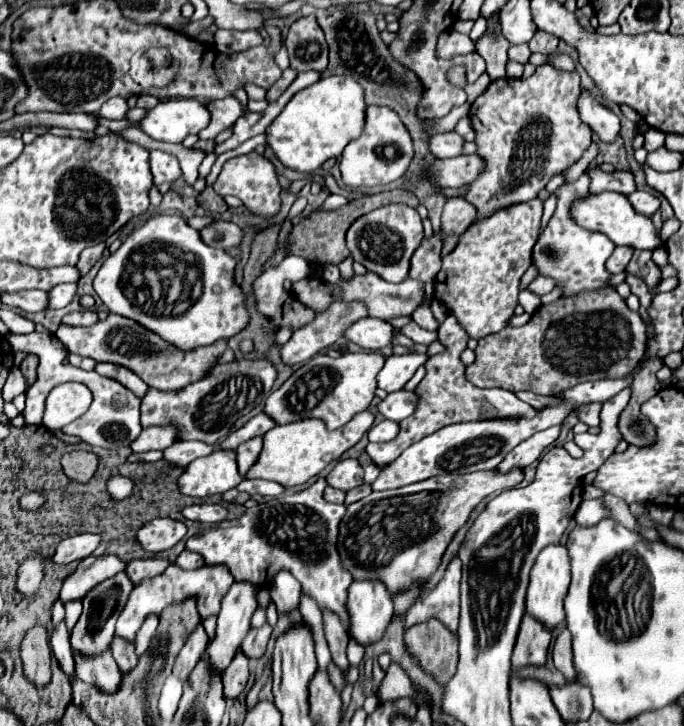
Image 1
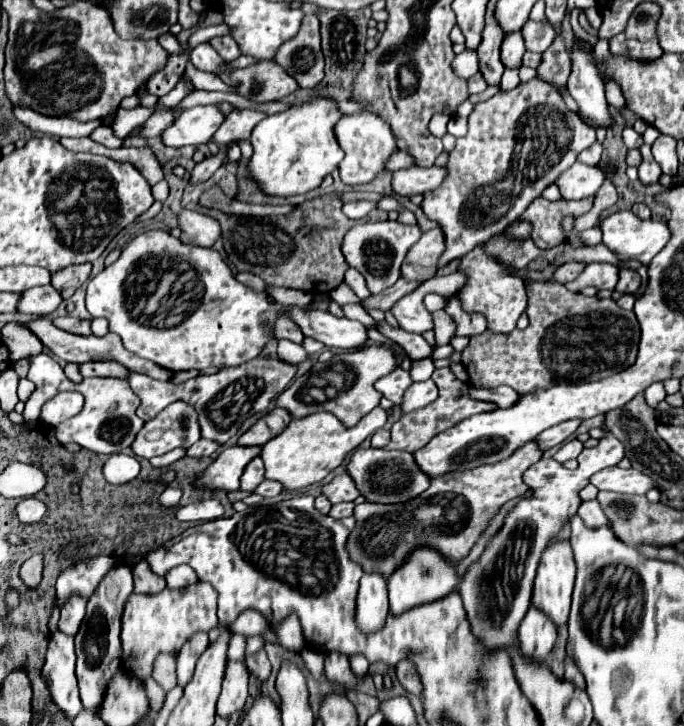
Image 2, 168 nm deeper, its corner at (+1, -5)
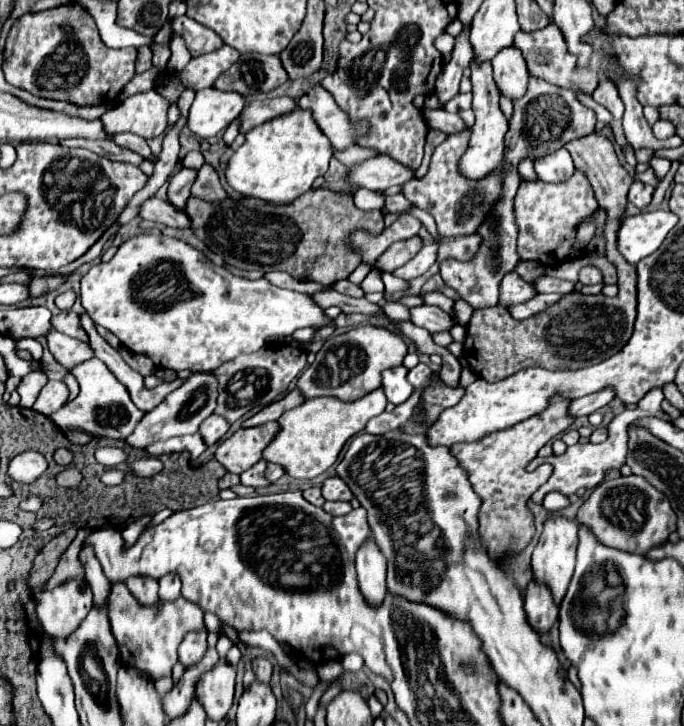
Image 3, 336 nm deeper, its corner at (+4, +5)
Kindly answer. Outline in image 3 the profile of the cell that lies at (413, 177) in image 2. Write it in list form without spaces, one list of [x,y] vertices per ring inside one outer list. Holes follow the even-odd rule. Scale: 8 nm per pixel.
[[[382,154],[350,168],[350,186],[368,190],[386,190],[390,186],[406,184],[414,178],[416,170],[400,164],[398,160]]]

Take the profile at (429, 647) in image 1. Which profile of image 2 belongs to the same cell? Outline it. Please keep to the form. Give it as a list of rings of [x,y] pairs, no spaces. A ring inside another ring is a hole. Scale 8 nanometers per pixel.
[[[401,660],[401,662],[397,664],[395,672],[397,672],[397,680],[401,682],[401,686],[403,686],[407,692],[411,692],[411,694],[415,694],[415,696],[421,696],[423,686],[421,686],[421,680],[419,680],[419,676],[417,676],[411,660]]]

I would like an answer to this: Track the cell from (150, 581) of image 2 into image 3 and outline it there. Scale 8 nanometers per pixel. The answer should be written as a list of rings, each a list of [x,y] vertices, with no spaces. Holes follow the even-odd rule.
[[[132,576],[126,580],[130,592],[138,598],[140,604],[156,604],[158,600],[158,580],[148,576]]]

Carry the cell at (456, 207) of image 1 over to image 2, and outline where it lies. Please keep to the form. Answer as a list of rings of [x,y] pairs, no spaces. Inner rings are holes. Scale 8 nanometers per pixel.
[[[433,228],[421,236],[421,240],[407,252],[403,260],[401,276],[409,280],[429,280],[437,274],[437,260],[445,250],[441,228]]]

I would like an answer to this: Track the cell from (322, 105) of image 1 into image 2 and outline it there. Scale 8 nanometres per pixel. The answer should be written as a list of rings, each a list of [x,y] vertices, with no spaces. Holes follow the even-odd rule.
[[[313,98],[311,102],[267,116],[251,134],[253,156],[247,164],[247,178],[267,196],[291,198],[315,190],[343,160],[343,150],[333,134],[333,126],[339,118],[341,112],[329,98]]]

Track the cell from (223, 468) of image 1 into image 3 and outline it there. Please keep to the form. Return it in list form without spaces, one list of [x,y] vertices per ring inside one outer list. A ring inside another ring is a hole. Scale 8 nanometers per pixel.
[[[268,422],[248,430],[240,428],[218,446],[216,460],[226,468],[226,472],[242,474],[262,458],[262,450],[276,436],[276,432],[278,422]]]

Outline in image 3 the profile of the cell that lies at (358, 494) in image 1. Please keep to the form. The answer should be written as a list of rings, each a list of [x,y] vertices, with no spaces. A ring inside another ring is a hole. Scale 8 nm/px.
[[[324,502],[324,510],[332,516],[340,516],[340,514],[346,514],[348,510],[352,510],[350,502]]]

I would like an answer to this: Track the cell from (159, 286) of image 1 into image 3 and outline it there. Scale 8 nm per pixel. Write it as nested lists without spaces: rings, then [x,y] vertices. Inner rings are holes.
[[[140,234],[128,238],[108,264],[100,262],[90,268],[82,278],[80,298],[86,314],[96,324],[116,334],[128,350],[148,354],[158,368],[170,368],[176,372],[186,368],[192,372],[214,370],[240,354],[260,350],[272,336],[288,336],[298,328],[334,326],[334,320],[314,302],[312,296],[278,288],[266,278],[248,280],[234,276],[226,268],[212,264],[188,242],[164,234]]]

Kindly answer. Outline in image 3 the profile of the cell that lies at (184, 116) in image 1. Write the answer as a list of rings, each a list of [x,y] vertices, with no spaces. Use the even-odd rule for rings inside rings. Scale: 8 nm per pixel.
[[[216,88],[198,90],[194,104],[188,110],[188,128],[198,138],[216,136],[236,120],[244,104],[246,100],[238,92],[222,92]]]

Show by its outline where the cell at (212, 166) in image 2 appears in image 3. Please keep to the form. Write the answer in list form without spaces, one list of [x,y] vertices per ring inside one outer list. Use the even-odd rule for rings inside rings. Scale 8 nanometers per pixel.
[[[182,166],[180,172],[176,172],[172,178],[170,178],[170,186],[168,186],[168,200],[176,206],[176,208],[184,208],[186,204],[186,198],[190,196],[190,186],[194,184],[198,176],[198,170],[196,168],[186,168]]]

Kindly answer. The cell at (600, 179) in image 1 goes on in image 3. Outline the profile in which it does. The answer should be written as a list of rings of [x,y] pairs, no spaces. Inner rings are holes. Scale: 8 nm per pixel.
[[[560,148],[560,152],[554,152],[554,154],[548,154],[540,160],[536,160],[534,168],[536,168],[536,174],[540,176],[540,180],[556,182],[556,184],[570,180],[576,172],[572,156],[566,148]]]

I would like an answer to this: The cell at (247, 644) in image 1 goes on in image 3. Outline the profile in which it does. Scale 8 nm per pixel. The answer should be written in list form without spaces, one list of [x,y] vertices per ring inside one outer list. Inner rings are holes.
[[[254,658],[252,660],[252,670],[256,674],[256,678],[260,682],[270,682],[270,674],[272,674],[272,664],[266,658]]]

